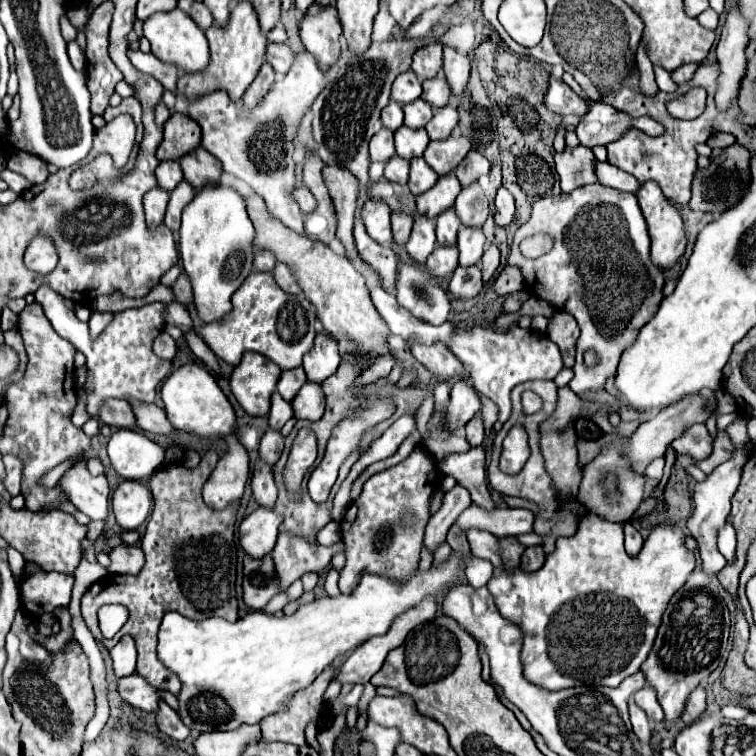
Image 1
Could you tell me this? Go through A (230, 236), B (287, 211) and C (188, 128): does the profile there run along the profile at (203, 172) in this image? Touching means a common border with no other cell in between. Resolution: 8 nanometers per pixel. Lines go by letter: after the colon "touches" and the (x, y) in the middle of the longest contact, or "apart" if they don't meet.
A: touches (208, 183)
B: touches (212, 155)
C: touches (190, 151)

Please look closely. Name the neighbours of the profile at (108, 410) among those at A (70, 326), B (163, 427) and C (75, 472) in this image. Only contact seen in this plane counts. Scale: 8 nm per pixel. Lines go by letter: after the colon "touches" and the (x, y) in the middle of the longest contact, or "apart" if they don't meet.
A: touches (111, 398)
B: touches (134, 414)
C: apart

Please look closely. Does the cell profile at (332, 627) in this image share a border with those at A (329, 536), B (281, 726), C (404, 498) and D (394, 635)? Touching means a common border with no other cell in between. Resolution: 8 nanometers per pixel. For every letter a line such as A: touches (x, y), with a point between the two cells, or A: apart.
A: apart
B: touches (295, 692)
C: touches (377, 574)
D: touches (391, 624)

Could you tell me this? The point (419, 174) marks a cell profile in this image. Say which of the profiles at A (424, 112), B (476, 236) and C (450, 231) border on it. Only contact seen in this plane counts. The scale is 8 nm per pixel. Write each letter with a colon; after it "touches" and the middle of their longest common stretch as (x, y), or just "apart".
A: apart
B: apart
C: apart

